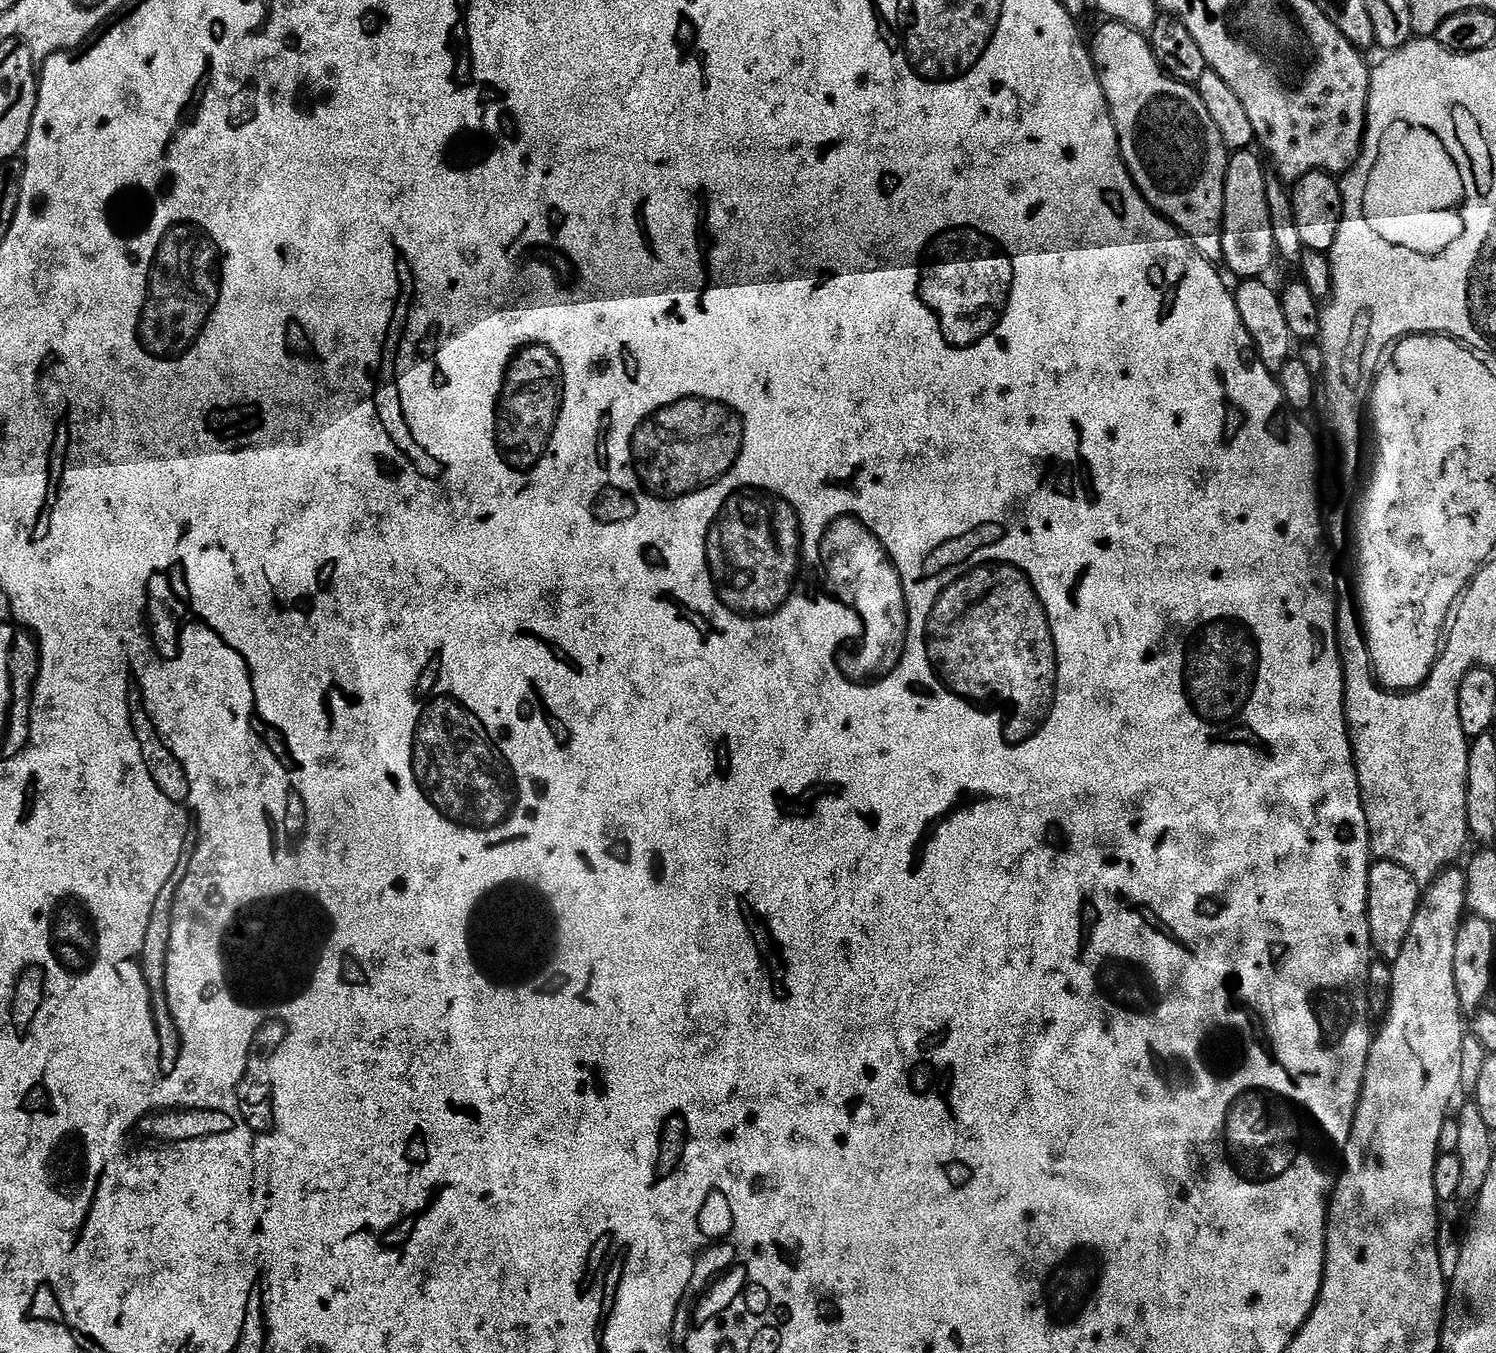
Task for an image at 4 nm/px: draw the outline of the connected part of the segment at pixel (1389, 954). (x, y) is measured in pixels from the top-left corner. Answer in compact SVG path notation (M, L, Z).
M1376 860L1368 870L1368 925L1375 955L1391 962L1402 954L1402 946L1410 934L1410 922L1422 899L1422 885L1402 866L1389 860Z

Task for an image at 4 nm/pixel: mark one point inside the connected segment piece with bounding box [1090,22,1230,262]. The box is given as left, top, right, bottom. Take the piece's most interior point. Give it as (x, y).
(1176, 157)

